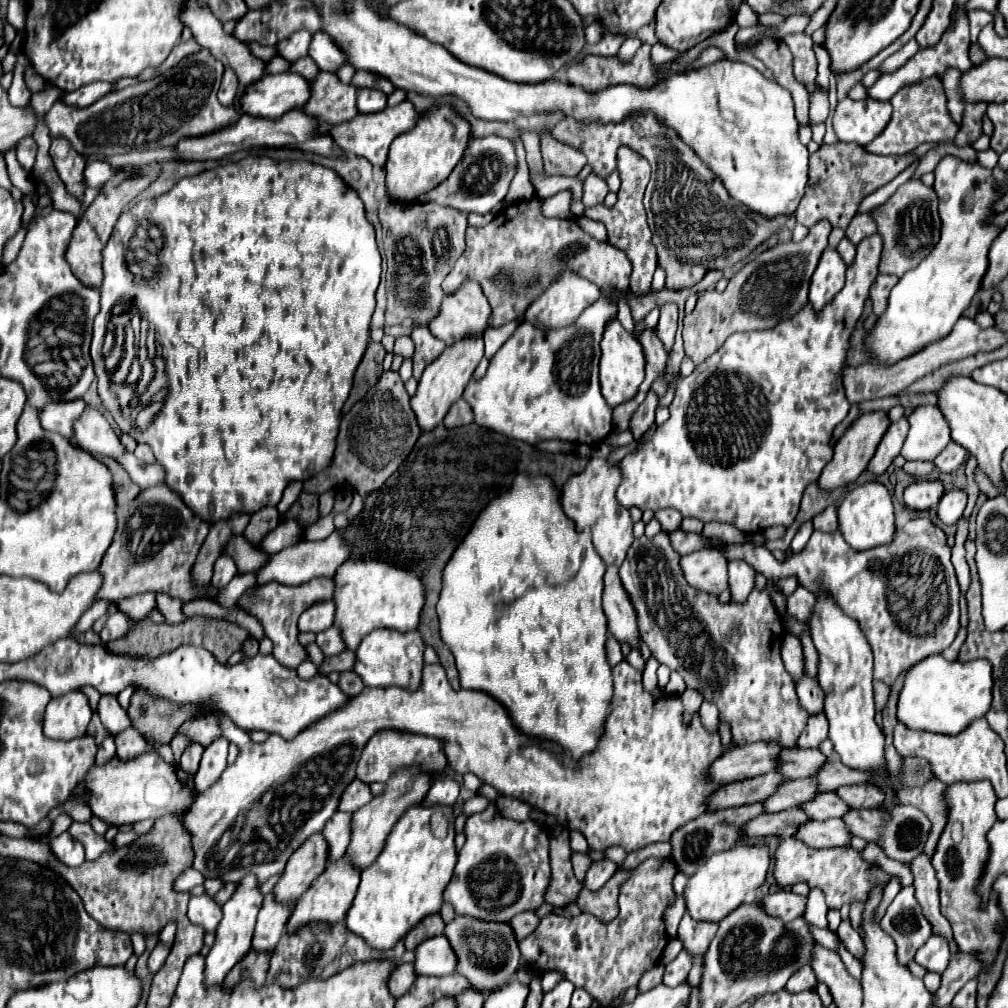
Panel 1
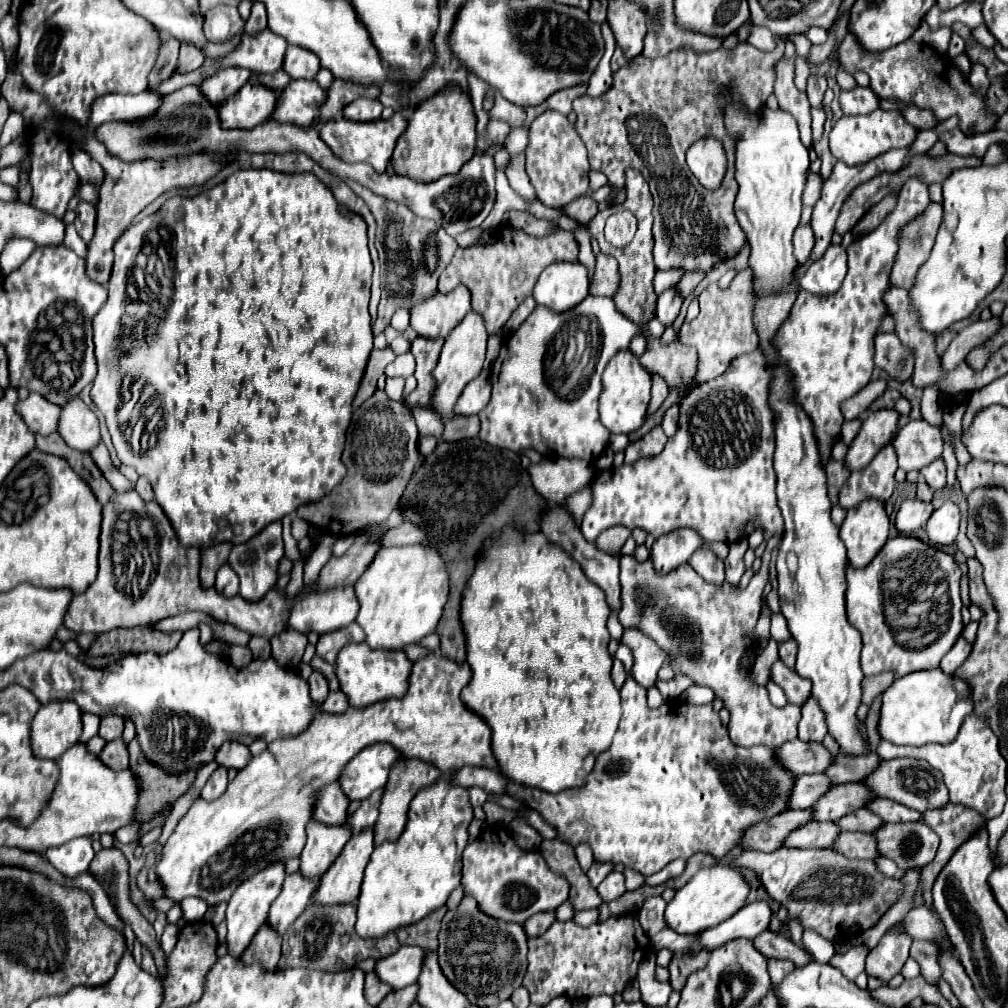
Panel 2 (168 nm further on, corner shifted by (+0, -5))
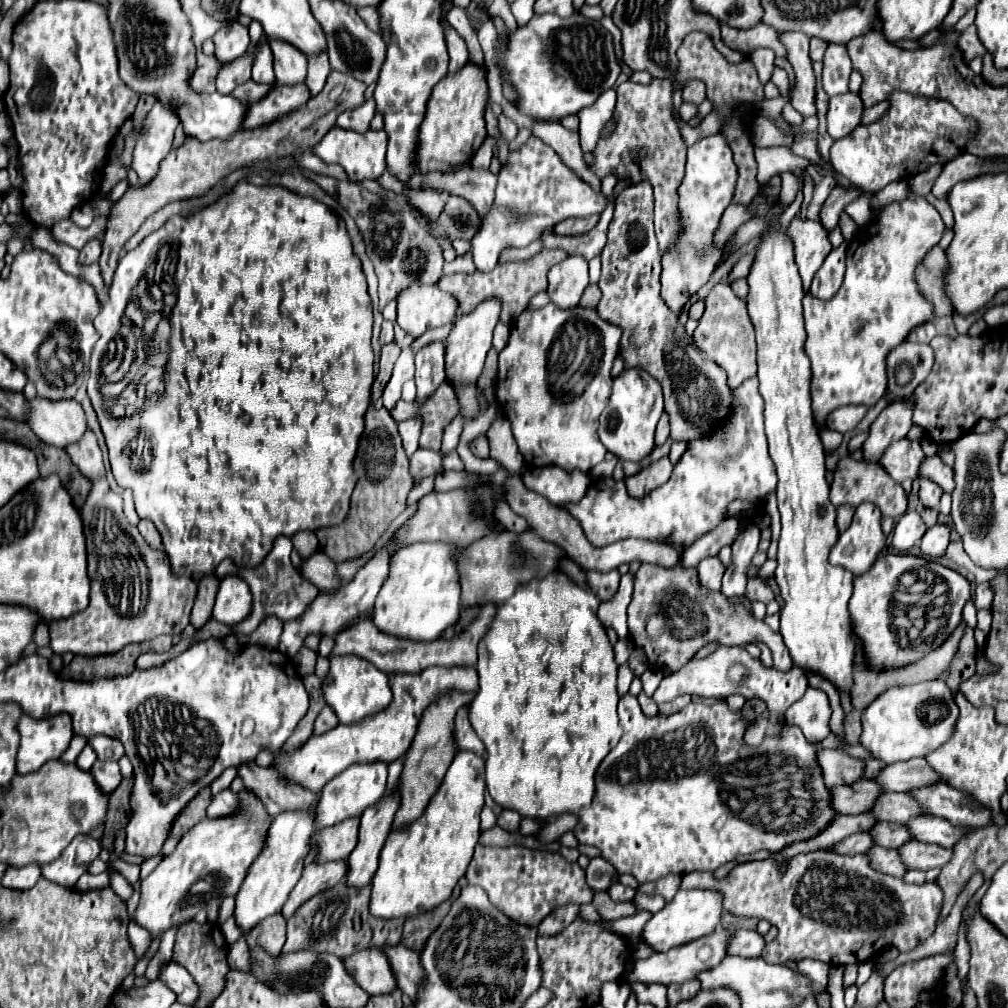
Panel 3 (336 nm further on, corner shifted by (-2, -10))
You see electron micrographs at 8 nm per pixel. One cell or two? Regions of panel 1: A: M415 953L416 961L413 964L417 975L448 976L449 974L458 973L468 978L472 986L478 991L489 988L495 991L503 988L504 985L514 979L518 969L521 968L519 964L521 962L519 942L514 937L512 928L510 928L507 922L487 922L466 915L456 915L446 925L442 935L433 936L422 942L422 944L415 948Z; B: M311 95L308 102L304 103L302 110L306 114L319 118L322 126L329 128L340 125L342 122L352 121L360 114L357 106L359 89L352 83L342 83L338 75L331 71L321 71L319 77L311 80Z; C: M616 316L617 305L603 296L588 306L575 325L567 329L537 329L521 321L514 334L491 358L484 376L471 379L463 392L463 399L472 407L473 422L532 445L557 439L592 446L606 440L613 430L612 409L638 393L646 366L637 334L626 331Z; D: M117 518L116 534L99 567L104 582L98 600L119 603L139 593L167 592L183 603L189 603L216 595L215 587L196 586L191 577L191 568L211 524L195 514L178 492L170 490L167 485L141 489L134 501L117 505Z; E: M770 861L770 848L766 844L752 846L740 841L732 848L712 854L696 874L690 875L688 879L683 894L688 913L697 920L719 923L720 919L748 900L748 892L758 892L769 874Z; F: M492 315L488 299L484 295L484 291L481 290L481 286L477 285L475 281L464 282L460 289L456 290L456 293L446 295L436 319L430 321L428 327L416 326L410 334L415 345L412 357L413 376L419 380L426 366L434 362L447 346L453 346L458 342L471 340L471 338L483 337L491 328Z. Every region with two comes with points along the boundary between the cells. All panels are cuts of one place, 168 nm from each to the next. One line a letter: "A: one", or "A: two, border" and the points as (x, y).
A: two, border (443, 932), (458, 958), (457, 972)
B: one
C: two, border (615, 317), (606, 324), (602, 332), (598, 361), (601, 395), (612, 408)
D: one
E: one
F: two, border (427, 327), (437, 337), (446, 347)

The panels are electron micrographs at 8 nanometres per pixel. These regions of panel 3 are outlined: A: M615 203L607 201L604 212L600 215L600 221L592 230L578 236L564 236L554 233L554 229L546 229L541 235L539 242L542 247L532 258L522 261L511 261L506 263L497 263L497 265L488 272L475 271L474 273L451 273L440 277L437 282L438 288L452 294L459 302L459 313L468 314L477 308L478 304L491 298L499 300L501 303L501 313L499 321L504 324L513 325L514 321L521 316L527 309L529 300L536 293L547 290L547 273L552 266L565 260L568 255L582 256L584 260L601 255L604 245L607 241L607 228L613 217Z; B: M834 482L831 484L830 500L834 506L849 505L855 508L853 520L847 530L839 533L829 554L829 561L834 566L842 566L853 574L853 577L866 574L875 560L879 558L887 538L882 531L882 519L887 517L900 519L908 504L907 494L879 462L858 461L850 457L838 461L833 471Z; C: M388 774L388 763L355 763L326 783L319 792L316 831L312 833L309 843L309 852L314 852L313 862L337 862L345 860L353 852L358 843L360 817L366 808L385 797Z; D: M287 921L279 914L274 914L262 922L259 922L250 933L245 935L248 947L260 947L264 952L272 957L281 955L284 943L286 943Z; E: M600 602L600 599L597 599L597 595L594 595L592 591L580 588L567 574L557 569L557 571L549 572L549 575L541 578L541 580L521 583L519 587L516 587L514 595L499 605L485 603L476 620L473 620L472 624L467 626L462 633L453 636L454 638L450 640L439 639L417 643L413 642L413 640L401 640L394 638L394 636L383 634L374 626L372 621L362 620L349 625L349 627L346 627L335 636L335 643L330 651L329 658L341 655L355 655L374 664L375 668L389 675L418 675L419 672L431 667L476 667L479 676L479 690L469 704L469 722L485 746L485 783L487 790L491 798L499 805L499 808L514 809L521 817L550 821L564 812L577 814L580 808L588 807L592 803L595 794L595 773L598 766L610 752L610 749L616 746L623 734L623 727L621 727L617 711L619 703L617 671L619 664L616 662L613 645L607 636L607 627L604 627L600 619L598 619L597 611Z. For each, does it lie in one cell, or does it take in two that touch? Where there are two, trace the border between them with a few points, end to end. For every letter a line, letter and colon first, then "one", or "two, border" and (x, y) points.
A: two, border (543, 247), (561, 248), (569, 254)
B: two, border (855, 508), (862, 502), (870, 501), (877, 507), (883, 517)
C: two, border (359, 817), (354, 816), (342, 819), (332, 825), (316, 830)
D: one
E: two, border (496, 605), (494, 616), (477, 643), (476, 666)

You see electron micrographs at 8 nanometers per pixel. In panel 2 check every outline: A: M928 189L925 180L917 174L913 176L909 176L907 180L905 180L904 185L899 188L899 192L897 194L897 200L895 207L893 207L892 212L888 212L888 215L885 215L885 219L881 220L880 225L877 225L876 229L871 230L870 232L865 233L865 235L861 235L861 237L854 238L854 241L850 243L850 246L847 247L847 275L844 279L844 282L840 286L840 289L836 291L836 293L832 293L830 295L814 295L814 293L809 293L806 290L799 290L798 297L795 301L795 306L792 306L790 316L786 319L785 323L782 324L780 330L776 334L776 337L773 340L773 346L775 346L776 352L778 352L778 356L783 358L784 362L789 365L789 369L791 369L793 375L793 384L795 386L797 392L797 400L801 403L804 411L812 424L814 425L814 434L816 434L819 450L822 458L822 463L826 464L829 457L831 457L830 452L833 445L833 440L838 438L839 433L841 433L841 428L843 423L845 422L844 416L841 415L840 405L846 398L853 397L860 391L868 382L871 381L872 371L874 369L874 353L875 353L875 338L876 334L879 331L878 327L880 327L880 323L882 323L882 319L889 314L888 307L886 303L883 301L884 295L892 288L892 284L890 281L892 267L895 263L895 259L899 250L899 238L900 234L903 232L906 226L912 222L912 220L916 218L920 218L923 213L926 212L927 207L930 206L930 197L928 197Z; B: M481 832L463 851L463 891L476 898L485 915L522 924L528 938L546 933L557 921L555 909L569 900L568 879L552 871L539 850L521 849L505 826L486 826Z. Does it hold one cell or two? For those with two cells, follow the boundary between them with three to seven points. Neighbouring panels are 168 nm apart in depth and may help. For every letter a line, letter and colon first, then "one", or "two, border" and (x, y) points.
A: one
B: two, border (554, 911), (536, 912), (523, 925)

